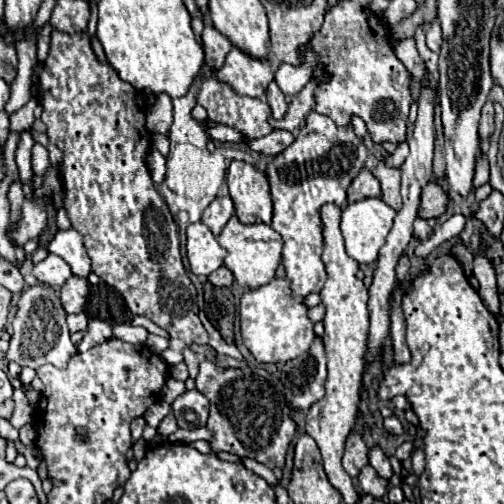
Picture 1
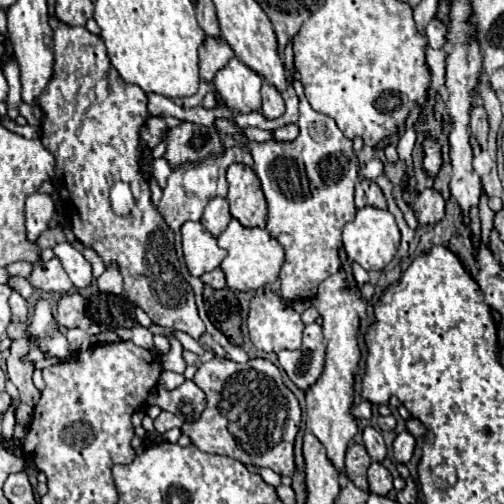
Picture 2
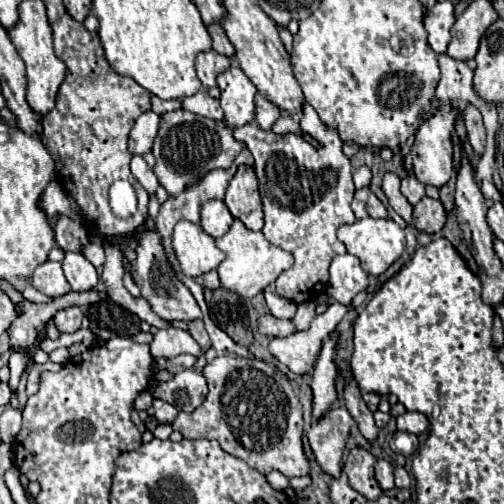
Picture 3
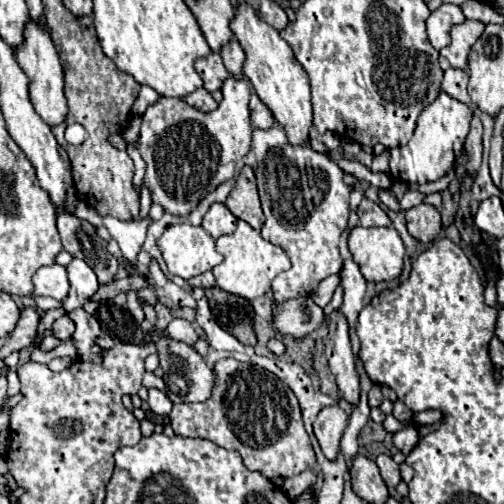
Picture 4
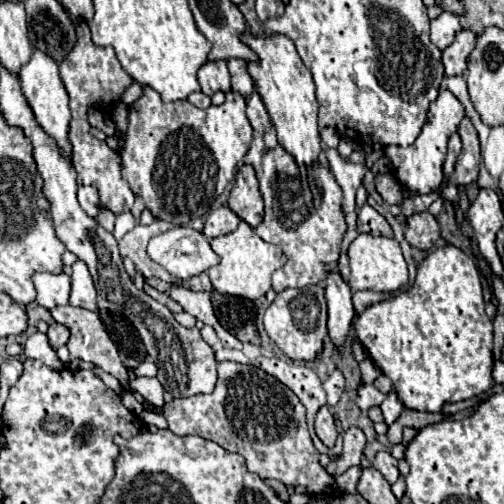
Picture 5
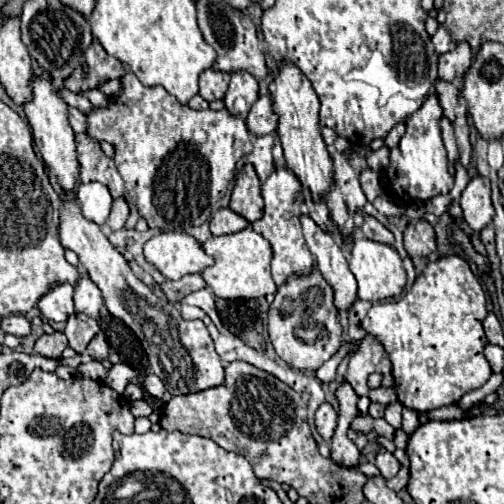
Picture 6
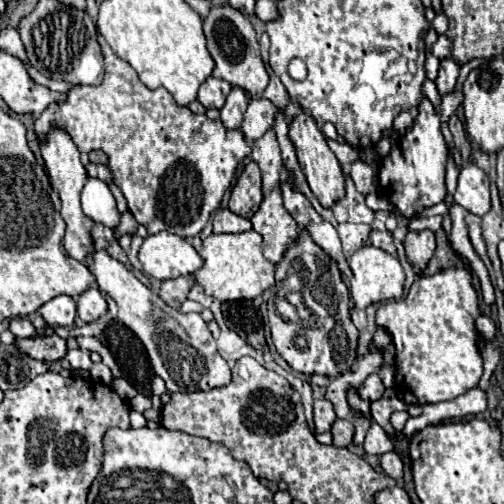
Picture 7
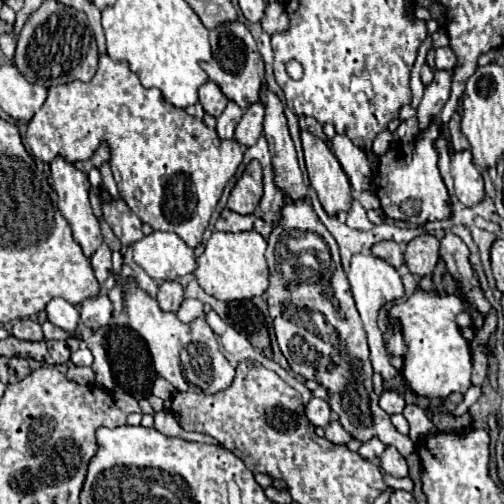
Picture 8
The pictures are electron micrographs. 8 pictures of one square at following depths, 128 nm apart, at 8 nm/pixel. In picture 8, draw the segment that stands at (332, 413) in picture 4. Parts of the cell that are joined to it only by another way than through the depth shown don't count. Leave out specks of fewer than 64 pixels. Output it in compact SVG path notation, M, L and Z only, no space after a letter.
M310 398L310 402L304 406L306 410L306 416L310 418L310 422L314 426L326 426L328 420L330 420L330 406L326 400L322 398Z

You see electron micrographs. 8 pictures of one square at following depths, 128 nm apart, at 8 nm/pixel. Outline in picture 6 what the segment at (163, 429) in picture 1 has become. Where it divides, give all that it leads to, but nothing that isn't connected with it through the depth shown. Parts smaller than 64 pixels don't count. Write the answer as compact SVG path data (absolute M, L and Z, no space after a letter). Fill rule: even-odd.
M84 362L76 368L82 376L86 378L92 378L92 380L104 380L106 378L106 368L100 364L100 362ZM152 372L144 378L144 388L146 388L154 398L162 398L162 394L164 394L164 384L162 384L162 380L160 380L156 374L152 374Z

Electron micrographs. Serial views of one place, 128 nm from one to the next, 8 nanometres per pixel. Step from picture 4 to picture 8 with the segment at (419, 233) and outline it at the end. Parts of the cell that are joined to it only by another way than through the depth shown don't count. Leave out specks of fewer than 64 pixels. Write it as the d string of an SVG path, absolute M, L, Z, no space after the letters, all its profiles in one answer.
M422 234L406 246L406 266L414 276L422 278L430 274L436 268L438 260L438 240L430 234Z

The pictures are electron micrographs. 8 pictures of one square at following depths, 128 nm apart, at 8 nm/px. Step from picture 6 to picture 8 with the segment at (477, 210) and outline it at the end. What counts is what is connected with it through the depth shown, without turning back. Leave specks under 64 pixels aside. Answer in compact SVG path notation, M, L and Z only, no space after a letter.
M470 150L452 154L450 174L454 180L454 192L464 206L478 204L484 198L484 180L480 170L472 164Z

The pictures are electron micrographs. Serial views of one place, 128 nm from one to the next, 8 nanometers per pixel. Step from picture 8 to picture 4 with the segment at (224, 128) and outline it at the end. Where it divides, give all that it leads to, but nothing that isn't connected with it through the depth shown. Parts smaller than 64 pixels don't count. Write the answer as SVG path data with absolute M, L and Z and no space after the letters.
M236 40L228 42L228 44L222 48L220 56L224 58L224 66L226 66L226 70L228 70L236 80L242 80L242 78L244 78L244 74L242 74L244 50L240 48L240 44L238 44Z

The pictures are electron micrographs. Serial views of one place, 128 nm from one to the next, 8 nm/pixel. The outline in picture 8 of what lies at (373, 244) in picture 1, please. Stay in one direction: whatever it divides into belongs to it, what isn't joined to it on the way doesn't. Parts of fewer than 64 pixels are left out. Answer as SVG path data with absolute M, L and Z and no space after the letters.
M362 252L362 254L354 254L352 256L352 264L350 264L350 272L348 272L348 282L356 300L356 308L360 312L360 318L364 322L364 330L368 334L368 344L370 344L370 352L372 352L372 366L374 372L382 374L384 380L394 378L398 372L394 370L394 366L388 362L388 354L384 348L384 334L378 328L378 312L386 302L398 300L404 296L404 286L402 286L402 278L398 274L396 268L392 268L390 264L386 264L384 260L372 256L370 252Z

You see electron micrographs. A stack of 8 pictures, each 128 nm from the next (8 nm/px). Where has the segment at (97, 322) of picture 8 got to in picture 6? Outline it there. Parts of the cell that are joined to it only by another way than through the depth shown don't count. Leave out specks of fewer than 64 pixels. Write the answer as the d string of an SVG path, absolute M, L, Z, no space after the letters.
M82 274L76 290L74 290L74 304L76 304L76 312L82 312L90 318L98 318L100 308L104 304L102 300L102 292L98 290L98 286L90 280L88 274Z

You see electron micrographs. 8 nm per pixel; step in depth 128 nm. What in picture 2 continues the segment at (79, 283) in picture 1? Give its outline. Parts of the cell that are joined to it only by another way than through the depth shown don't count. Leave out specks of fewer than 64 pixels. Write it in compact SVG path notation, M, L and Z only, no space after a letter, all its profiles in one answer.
M64 294L58 302L56 322L66 328L80 326L84 318L84 298L80 294Z

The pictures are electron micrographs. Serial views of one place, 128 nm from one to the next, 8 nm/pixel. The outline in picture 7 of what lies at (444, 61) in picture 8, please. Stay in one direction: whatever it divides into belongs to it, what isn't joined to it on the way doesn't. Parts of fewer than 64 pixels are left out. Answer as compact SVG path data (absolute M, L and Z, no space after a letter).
M438 36L436 44L432 46L432 54L440 60L444 58L450 58L450 52L452 52L452 42L446 38L446 36Z

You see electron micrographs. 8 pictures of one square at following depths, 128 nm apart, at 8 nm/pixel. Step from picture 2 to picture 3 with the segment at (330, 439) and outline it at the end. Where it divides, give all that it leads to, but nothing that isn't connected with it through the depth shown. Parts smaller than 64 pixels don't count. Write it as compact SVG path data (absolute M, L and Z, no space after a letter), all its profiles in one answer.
M332 332L328 340L324 340L324 346L320 350L320 356L314 364L314 374L312 374L312 392L314 392L314 418L320 420L328 406L336 400L336 364L334 364L334 346L336 346L338 334Z

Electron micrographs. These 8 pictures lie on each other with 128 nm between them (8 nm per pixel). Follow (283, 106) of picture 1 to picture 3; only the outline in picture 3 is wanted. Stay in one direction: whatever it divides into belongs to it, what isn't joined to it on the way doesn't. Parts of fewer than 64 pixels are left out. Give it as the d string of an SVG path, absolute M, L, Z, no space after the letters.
M258 94L256 98L254 98L254 102L256 102L256 122L258 122L258 126L262 128L262 130L270 130L270 126L278 120L278 116L280 116L280 110L278 110L278 106L274 106L272 102L268 102L262 94Z

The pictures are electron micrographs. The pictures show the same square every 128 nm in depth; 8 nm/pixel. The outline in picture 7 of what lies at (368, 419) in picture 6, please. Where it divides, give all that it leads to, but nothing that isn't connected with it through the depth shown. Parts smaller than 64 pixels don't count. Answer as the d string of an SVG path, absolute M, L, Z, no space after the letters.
M336 420L332 424L332 438L334 438L334 444L336 446L348 446L352 442L352 436L354 436L354 424L350 420Z

